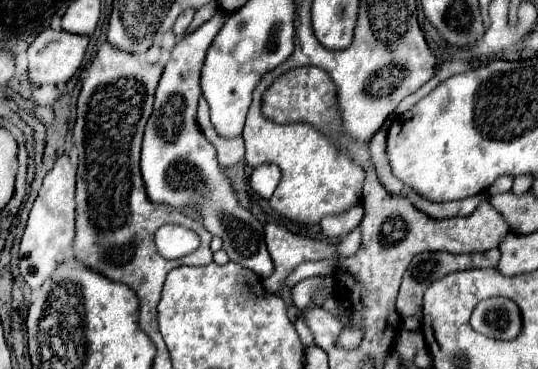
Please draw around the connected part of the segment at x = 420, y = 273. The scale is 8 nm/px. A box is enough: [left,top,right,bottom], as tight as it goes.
[397,251,465,317]

